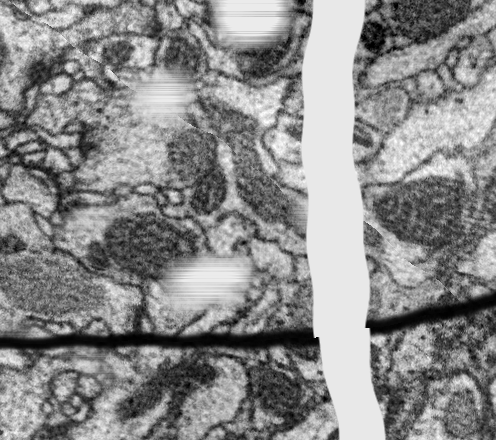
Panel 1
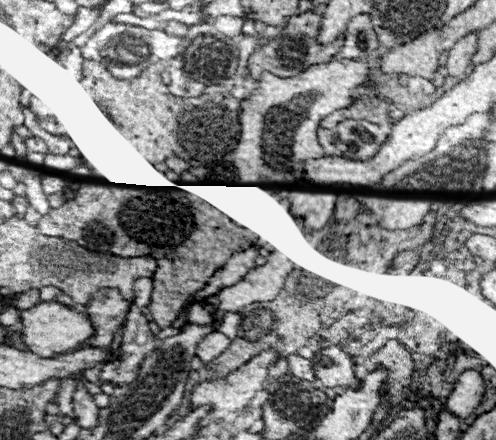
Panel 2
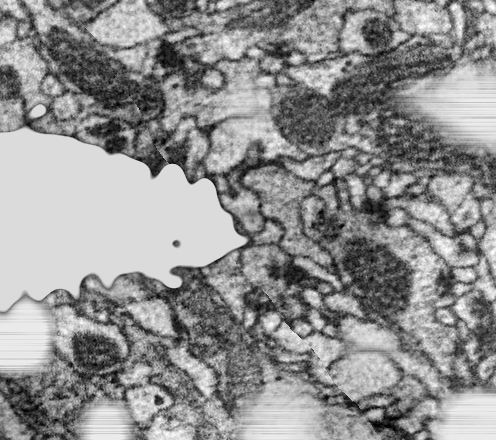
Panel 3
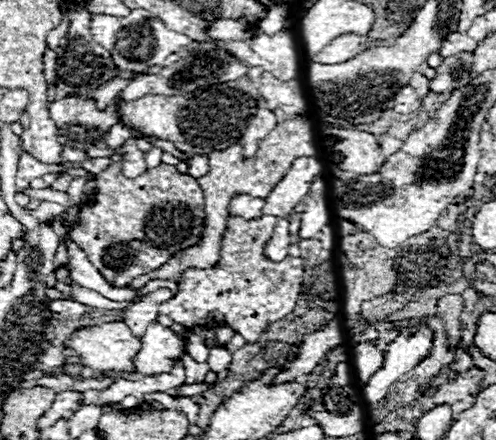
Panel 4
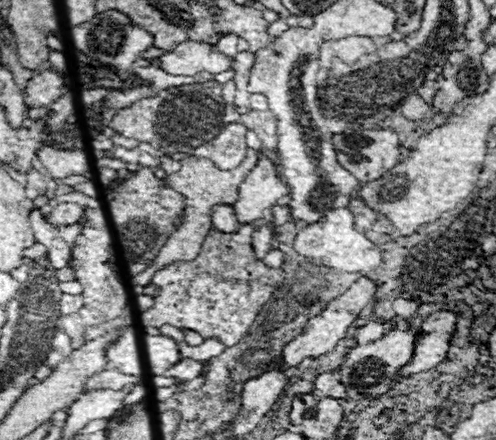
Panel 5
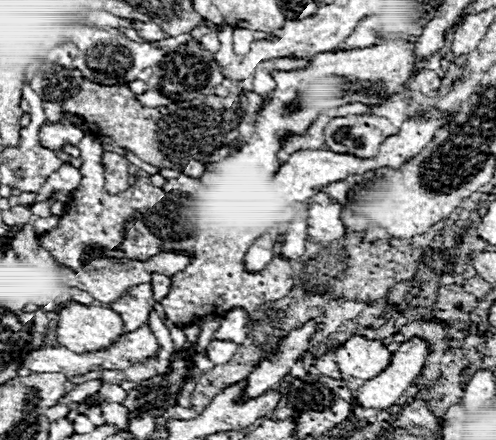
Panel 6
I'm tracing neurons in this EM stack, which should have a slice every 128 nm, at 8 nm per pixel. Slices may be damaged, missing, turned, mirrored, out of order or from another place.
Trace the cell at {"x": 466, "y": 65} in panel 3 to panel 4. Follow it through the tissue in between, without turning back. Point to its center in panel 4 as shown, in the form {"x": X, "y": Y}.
{"x": 12, "y": 105}

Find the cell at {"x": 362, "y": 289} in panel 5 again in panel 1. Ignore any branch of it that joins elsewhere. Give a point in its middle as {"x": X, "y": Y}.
{"x": 217, "y": 389}

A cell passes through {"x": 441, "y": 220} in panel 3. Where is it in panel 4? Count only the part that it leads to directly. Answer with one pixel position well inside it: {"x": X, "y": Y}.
{"x": 21, "y": 335}

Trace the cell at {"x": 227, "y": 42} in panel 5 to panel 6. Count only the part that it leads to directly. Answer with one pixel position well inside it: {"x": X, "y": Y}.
{"x": 243, "y": 38}

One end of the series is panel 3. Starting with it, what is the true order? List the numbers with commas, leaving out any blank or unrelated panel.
3, 5, 4, 6, 2, 1

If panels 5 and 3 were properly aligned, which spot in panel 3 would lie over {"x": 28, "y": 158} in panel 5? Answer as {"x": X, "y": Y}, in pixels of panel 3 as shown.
{"x": 488, "y": 171}

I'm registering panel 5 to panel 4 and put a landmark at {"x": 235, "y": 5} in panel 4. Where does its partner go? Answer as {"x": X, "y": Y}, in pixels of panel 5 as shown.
{"x": 202, "y": 12}

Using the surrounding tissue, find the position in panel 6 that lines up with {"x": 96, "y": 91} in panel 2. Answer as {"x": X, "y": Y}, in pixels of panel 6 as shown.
{"x": 79, "y": 104}

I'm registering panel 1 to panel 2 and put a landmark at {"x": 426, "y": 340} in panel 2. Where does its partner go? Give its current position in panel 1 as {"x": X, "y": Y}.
{"x": 471, "y": 322}

